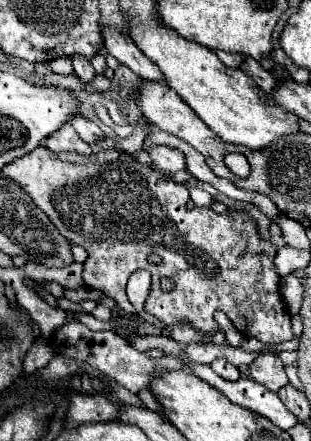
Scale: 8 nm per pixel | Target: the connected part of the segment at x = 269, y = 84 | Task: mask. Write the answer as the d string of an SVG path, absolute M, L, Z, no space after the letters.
M244 56L244 62L240 64L240 70L246 72L246 76L250 76L264 92L270 94L270 90L276 86L276 80L272 78L270 72L266 72L258 60L250 58L250 56Z

